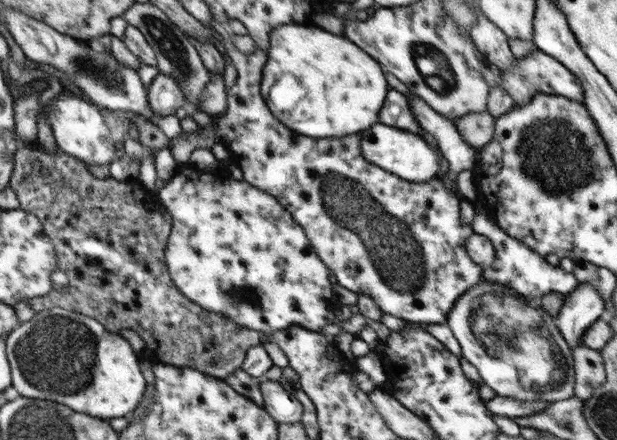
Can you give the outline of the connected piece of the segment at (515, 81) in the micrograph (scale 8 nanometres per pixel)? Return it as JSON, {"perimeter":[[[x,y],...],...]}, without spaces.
{"perimeter":[[[540,50],[526,53],[524,57],[517,57],[513,70],[501,70],[501,85],[512,97],[513,107],[524,106],[538,93],[560,95],[580,103],[585,100],[580,79],[553,56],[544,54]]]}

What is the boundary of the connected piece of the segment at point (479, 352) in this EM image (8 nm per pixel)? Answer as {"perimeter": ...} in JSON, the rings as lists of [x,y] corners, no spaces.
{"perimeter":[[[480,282],[454,304],[446,324],[457,338],[463,357],[474,365],[480,376],[498,396],[519,401],[568,400],[575,396],[574,358],[565,338],[554,327],[552,316],[542,308],[542,299],[528,300],[498,283]]]}

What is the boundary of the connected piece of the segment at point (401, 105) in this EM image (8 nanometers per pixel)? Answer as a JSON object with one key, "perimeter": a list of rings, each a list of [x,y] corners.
{"perimeter":[[[389,88],[386,102],[380,110],[380,122],[392,128],[399,128],[422,136],[423,128],[415,120],[407,96],[397,90],[390,90]]]}

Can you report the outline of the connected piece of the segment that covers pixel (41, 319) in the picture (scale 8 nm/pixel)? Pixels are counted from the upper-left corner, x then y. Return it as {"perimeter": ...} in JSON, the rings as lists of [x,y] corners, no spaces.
{"perimeter":[[[58,306],[40,311],[30,320],[18,325],[7,336],[5,351],[11,371],[11,385],[20,397],[48,398],[94,418],[109,420],[128,417],[141,401],[148,386],[140,369],[138,353],[134,352],[121,334],[106,330],[96,319],[62,310]]]}

